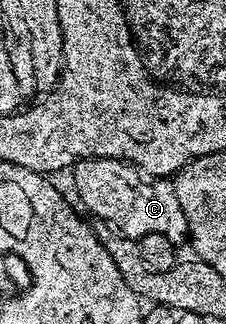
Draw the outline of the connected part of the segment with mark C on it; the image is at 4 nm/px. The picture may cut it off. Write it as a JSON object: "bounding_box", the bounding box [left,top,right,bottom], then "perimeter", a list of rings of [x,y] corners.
{"bounding_box":[71,158,189,244],"perimeter":[[[81,158],[71,167],[73,174],[73,190],[79,201],[85,205],[86,215],[94,214],[105,226],[110,226],[114,235],[122,238],[138,239],[143,236],[167,236],[175,244],[184,243],[189,236],[187,218],[183,216],[183,208],[179,208],[179,198],[173,191],[173,183],[169,180],[150,180],[136,165],[115,158]]]}

